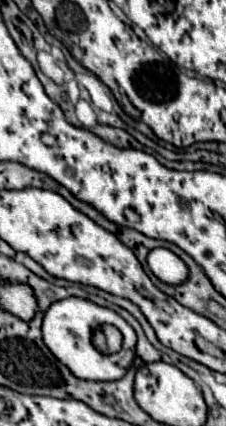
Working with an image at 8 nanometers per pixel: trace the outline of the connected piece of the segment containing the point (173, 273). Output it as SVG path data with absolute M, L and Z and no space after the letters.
M154 247L148 253L147 263L150 269L154 269L154 275L168 285L178 285L188 277L186 263L166 247Z

